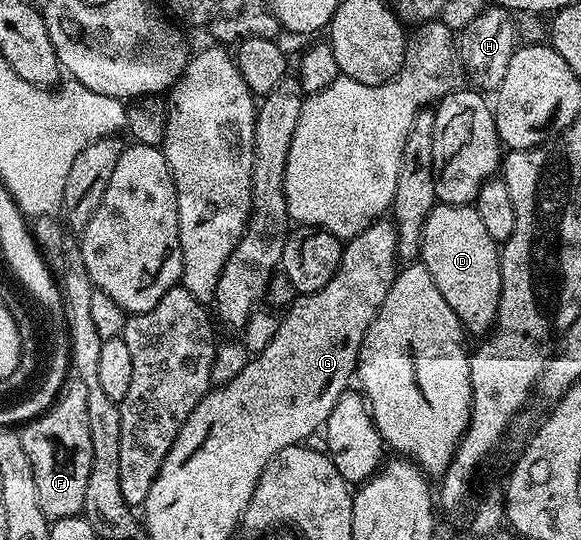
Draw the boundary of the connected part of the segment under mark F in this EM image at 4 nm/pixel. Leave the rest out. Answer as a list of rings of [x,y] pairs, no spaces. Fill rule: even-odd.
[[[71,375],[62,385],[54,403],[42,413],[34,417],[21,429],[22,449],[30,463],[32,478],[36,482],[36,498],[40,502],[40,510],[47,521],[53,522],[69,516],[77,516],[85,506],[85,491],[88,485],[89,470],[92,469],[92,441],[88,428],[87,387],[80,377]]]

